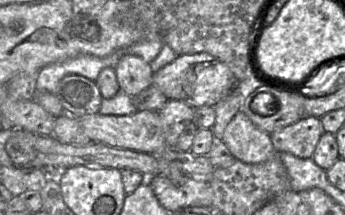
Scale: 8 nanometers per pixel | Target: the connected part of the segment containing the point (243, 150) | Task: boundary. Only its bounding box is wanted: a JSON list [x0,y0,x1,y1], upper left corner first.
[222,110,276,164]

